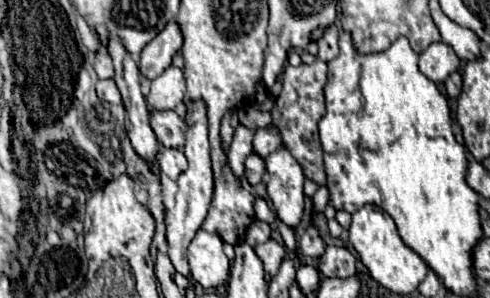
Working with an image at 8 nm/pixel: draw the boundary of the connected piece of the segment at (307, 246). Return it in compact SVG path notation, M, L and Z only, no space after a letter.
M309 224L309 228L301 234L301 242L295 252L295 258L303 258L303 260L319 258L323 252L325 252L325 244L319 236L319 230L313 224Z

